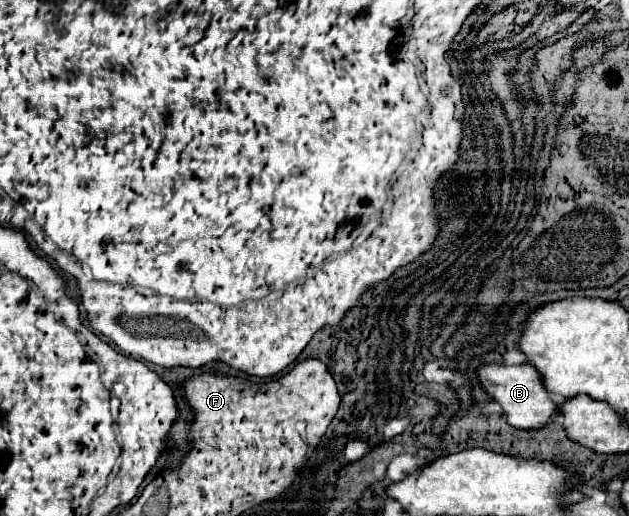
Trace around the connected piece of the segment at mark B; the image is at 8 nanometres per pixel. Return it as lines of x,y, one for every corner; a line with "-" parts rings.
484,363
476,369
476,377
490,399
502,407
506,421
516,429
538,429
550,421
552,413
556,413
556,403
548,397
538,371
534,371
532,365

